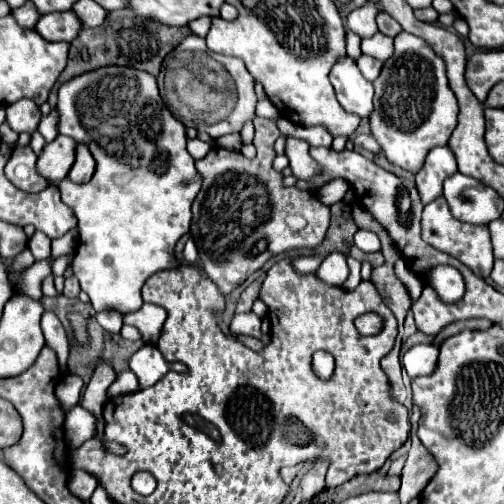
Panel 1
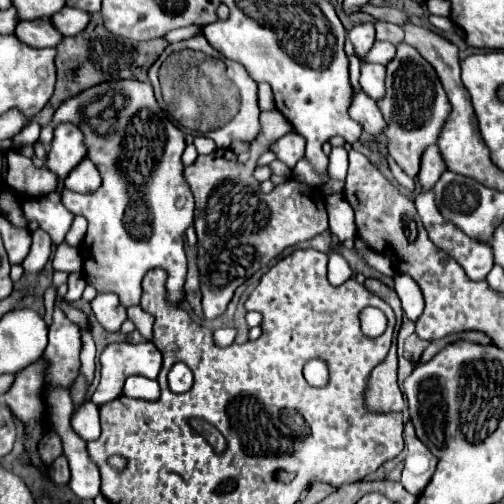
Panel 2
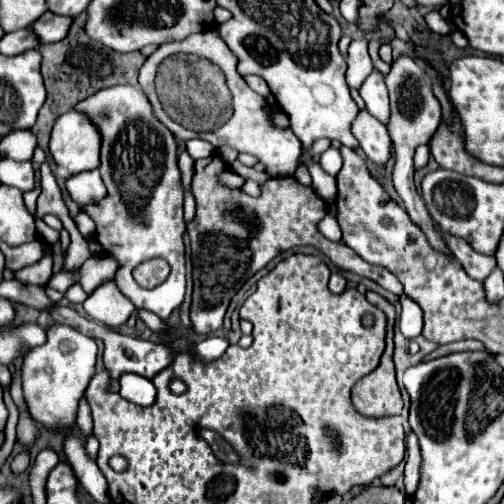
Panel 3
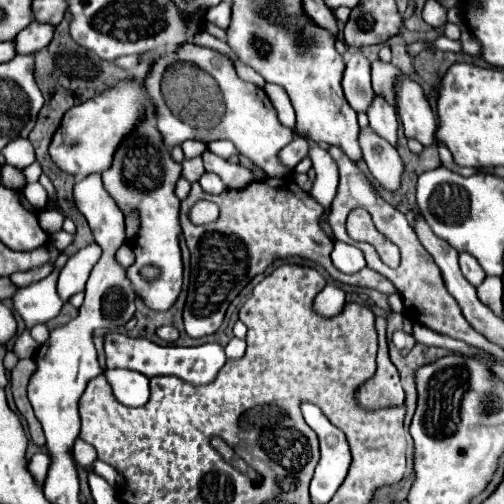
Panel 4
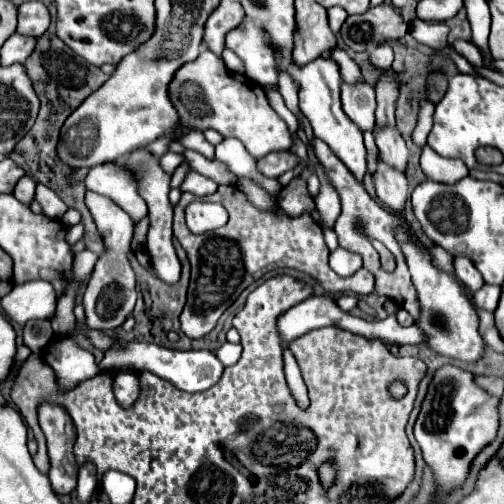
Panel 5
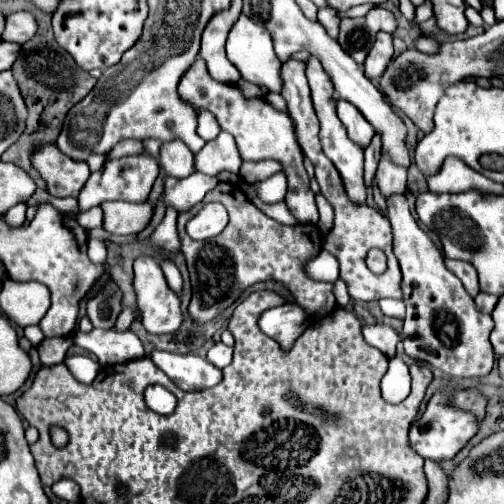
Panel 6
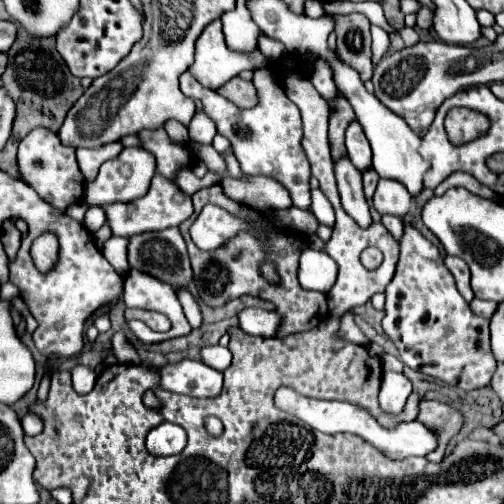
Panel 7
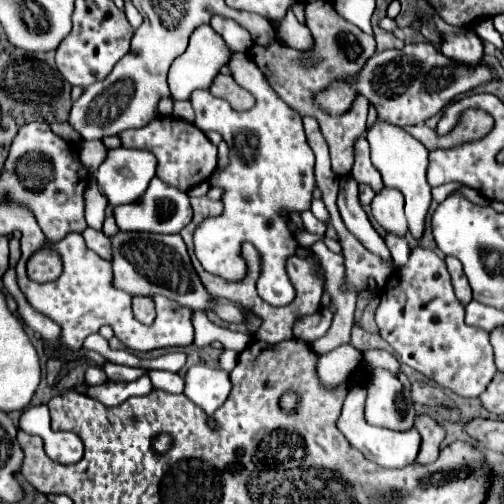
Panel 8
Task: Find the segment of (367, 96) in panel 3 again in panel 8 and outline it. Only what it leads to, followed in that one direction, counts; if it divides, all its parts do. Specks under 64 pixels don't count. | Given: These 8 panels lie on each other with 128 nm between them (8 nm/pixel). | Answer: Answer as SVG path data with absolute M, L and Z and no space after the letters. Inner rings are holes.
M384 186L372 200L372 214L386 232L398 236L404 236L408 232L404 214L404 196L400 190Z

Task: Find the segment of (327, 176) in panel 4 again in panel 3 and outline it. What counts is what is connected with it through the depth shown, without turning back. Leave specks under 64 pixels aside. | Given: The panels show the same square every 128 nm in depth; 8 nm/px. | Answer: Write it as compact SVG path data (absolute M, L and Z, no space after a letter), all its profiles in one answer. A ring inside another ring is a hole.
M330 147L324 152L319 160L319 163L330 176L336 176L342 168L342 156L338 152L338 148Z

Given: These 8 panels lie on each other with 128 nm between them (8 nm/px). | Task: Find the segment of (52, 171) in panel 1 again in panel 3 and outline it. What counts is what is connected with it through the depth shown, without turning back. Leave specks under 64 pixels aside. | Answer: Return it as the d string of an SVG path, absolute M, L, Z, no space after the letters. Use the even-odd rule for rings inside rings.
M80 112L62 114L50 138L50 154L58 168L68 174L86 172L100 164L100 134L96 126Z

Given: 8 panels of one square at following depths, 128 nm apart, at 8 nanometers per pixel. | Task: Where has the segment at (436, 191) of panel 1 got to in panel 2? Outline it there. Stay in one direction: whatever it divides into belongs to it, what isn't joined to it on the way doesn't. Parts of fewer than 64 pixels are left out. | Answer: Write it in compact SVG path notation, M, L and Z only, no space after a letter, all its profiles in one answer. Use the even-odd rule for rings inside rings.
M430 146L424 156L422 156L422 166L418 172L418 182L422 184L422 190L432 190L436 180L440 180L440 176L446 172L446 164L444 158L440 156L440 148Z

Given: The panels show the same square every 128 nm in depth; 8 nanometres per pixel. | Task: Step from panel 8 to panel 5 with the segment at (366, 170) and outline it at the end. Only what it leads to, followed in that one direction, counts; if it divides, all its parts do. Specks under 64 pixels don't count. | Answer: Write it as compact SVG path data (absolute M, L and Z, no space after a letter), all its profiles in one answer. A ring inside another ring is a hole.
M342 84L342 108L360 130L374 128L374 88L364 84Z

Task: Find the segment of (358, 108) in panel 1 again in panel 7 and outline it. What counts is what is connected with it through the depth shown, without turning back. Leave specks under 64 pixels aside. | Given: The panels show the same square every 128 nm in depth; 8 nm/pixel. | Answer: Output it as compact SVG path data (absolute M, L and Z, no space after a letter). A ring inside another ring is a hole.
M404 222L404 234L400 238L400 260L392 282L386 286L386 316L382 320L386 336L396 344L400 360L432 378L438 378L450 386L462 390L476 390L488 386L492 374L496 372L496 360L490 350L490 320L476 316L470 304L460 296L452 272L444 266L438 248L428 242L414 226Z

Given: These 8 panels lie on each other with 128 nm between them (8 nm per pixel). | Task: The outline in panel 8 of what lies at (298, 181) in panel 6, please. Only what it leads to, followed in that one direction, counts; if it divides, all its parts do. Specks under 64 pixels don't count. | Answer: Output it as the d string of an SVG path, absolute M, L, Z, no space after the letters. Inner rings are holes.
M236 54L236 56L232 56L228 66L232 70L234 80L242 88L252 92L256 104L252 110L232 112L228 102L212 96L208 90L192 92L190 102L192 102L194 112L196 112L194 124L202 132L214 130L214 132L222 134L224 142L230 146L230 166L222 168L220 176L214 180L216 186L224 188L224 198L222 198L224 209L220 216L208 216L206 220L202 220L200 226L194 230L196 258L200 260L204 270L226 278L226 252L240 252L242 242L254 244L254 248L260 252L260 262L262 262L262 270L260 270L260 296L262 296L262 300L266 300L272 306L286 306L294 300L294 288L292 288L292 282L288 280L288 274L286 274L286 258L296 254L298 244L296 244L292 232L288 230L284 216L288 212L302 212L302 210L310 208L312 190L316 184L314 182L314 152L306 142L300 114L296 110L292 110L288 104L284 104L284 100L280 100L280 97L268 84L266 76L260 72L260 68L256 68L254 60L246 54Z

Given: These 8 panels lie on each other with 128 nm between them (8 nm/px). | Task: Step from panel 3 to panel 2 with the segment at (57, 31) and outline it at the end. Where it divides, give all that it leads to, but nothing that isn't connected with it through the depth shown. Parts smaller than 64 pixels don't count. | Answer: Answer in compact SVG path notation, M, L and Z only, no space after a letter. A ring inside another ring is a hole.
M64 6L58 14L52 16L52 22L62 32L62 36L76 36L88 26L90 12L84 12L80 8L72 8L72 6Z

